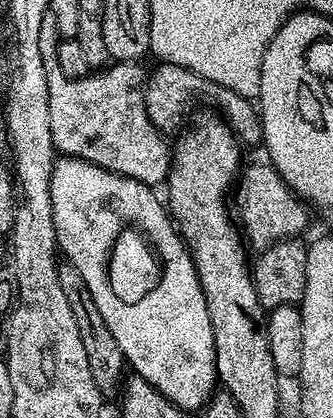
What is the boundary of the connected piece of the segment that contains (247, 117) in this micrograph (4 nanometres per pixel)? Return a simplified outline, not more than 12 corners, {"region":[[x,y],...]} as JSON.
{"region":[[158,63],[142,94],[163,134],[206,97],[243,146],[262,145],[251,98],[191,69]]}

